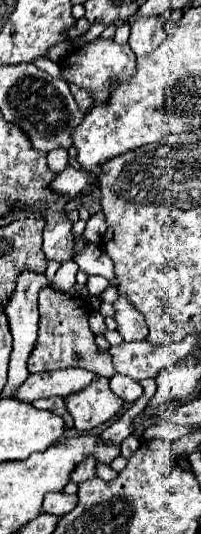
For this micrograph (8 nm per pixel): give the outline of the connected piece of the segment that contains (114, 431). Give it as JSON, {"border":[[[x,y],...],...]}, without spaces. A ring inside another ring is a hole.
{"border":[[[141,379],[139,381],[145,387],[145,395],[142,395],[139,400],[133,403],[132,407],[128,409],[115,423],[109,425],[107,429],[101,431],[99,439],[113,443],[113,445],[121,445],[121,441],[129,437],[133,432],[133,421],[147,406],[151,399],[151,393],[155,393],[155,381],[153,379]]]}

